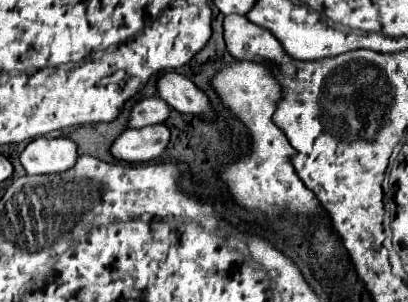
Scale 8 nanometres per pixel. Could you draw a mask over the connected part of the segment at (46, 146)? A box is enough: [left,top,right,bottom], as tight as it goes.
[20,137,78,175]

